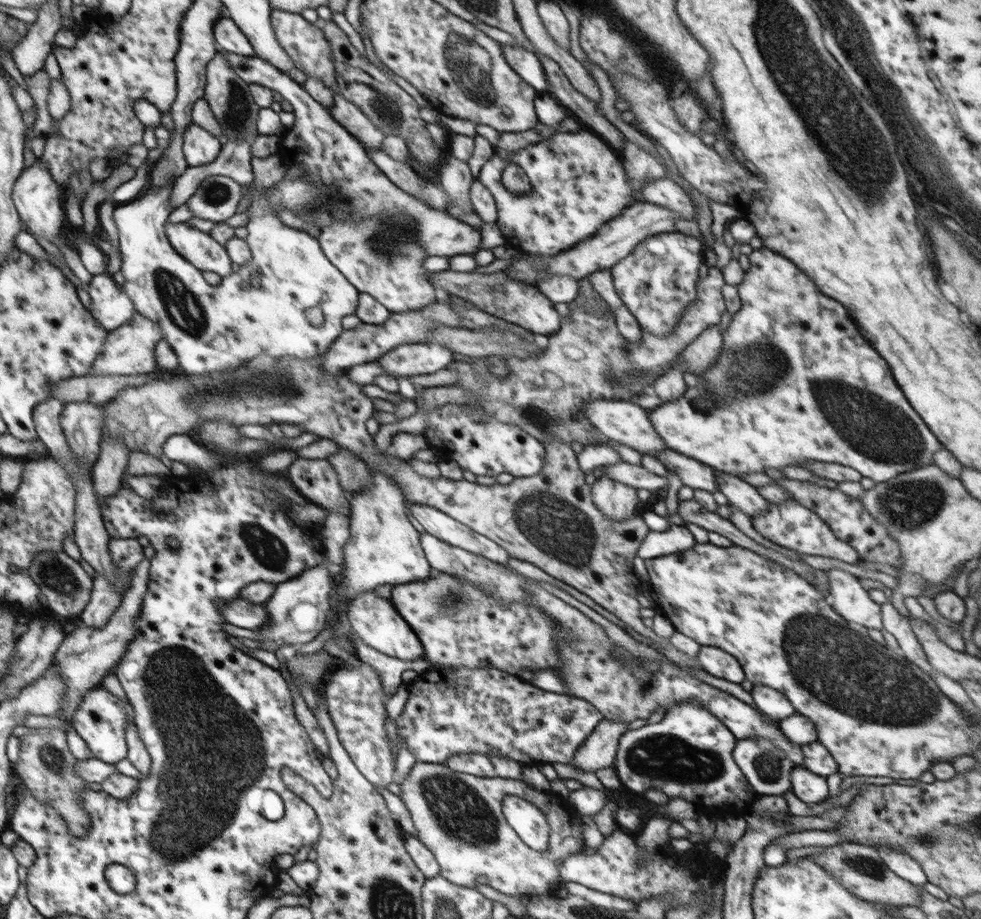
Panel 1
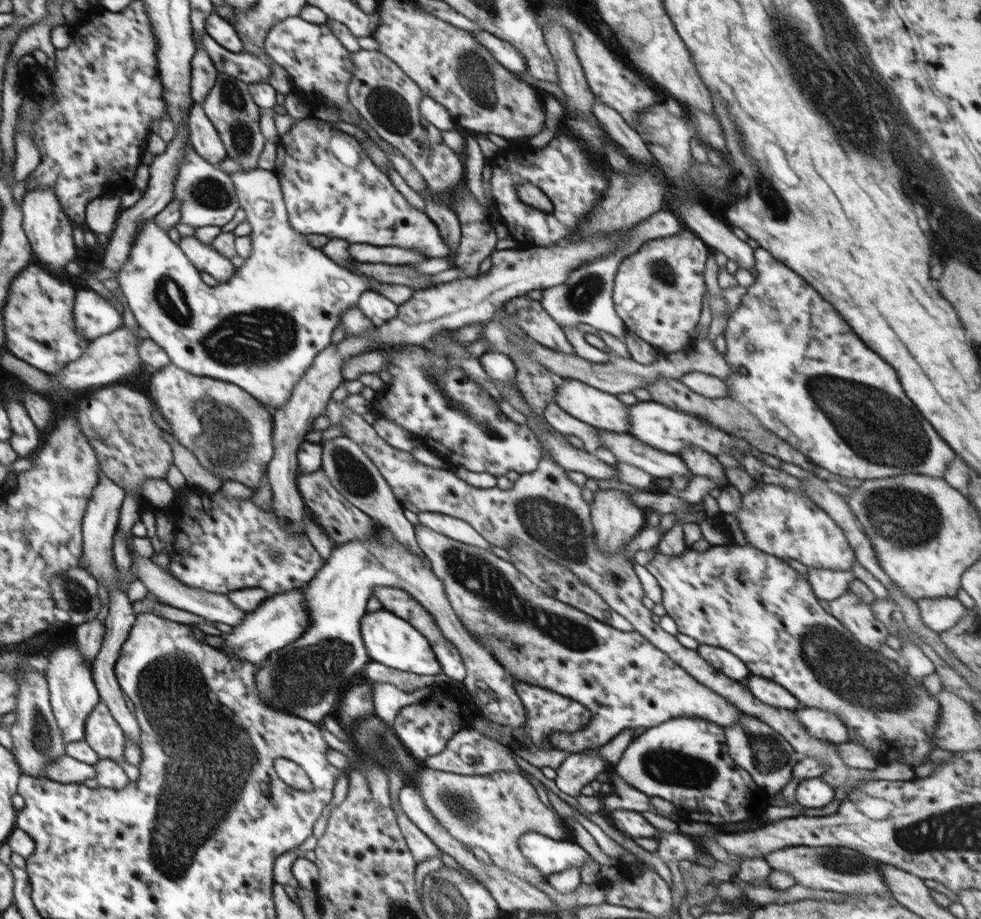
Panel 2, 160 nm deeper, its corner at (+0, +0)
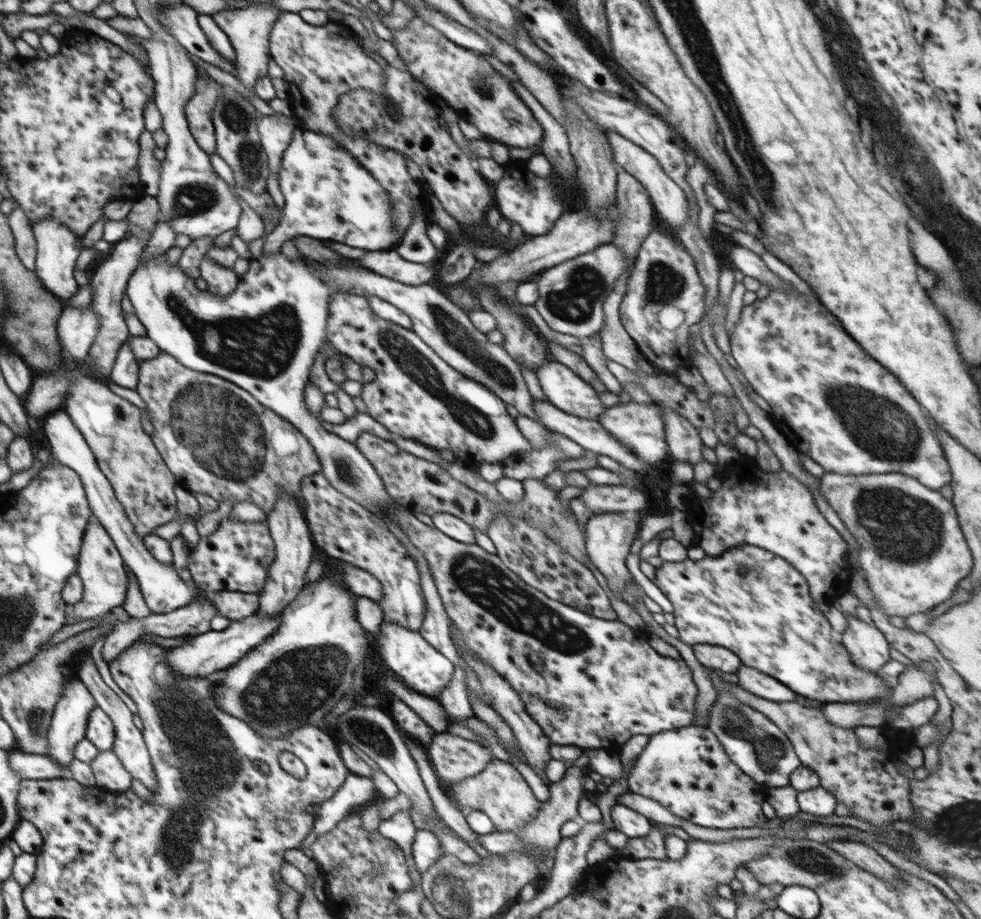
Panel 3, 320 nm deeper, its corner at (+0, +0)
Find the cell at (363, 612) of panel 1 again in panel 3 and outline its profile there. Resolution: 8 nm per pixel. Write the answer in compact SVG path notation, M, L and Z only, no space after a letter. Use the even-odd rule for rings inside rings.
M383 620L379 636L375 638L375 650L392 673L400 676L400 679L416 693L425 697L438 698L438 695L448 687L455 666L435 650L435 648L422 638L419 632L408 630L403 626L392 624L392 620Z

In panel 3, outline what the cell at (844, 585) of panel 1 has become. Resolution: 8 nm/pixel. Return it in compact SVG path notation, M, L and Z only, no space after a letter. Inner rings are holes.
M845 616L848 628L843 634L843 645L856 667L878 673L890 661L891 646L883 632L858 617Z

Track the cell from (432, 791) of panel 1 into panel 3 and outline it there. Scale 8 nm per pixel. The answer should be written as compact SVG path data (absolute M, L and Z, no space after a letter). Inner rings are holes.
M492 757L486 768L470 778L464 778L460 782L455 782L451 786L442 788L444 796L460 810L467 814L471 811L481 811L488 815L493 822L494 831L517 832L517 828L530 822L538 816L540 804L534 796L533 790L528 783L520 783L520 778L516 768L508 761Z

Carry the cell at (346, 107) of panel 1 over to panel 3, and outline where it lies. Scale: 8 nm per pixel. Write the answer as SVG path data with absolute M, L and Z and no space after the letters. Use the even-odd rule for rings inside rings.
M414 211L414 223L394 249L404 260L418 264L436 262L438 250L427 236L427 224L431 221L429 215L427 212Z

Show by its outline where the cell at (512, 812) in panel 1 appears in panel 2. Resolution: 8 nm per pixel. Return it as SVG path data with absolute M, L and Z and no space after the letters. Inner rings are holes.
M539 832L523 834L519 838L519 849L526 860L546 876L569 868L581 869L590 858L578 843L548 838Z

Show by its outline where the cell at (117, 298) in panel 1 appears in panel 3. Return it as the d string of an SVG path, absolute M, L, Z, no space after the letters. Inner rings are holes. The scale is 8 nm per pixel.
M64 304L57 321L57 338L61 348L69 354L69 361L85 360L100 330L100 321L91 308L68 307Z

